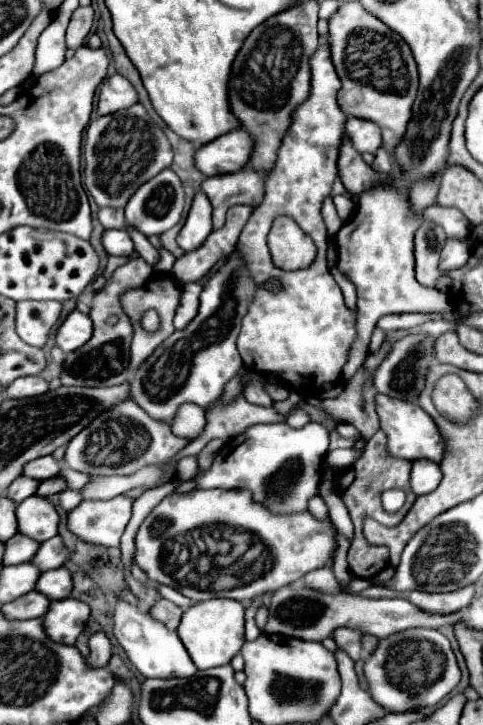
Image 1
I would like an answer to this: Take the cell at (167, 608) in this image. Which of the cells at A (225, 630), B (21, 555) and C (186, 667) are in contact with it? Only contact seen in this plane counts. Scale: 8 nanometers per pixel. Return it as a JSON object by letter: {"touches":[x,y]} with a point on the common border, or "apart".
{"A":{"touches":[180,620]},"B":"apart","C":{"touches":[160,621]}}

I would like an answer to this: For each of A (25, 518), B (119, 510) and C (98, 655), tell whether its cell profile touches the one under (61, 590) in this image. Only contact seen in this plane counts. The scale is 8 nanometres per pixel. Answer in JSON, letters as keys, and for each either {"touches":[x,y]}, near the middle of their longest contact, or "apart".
{"A":"apart","B":"apart","C":"apart"}

